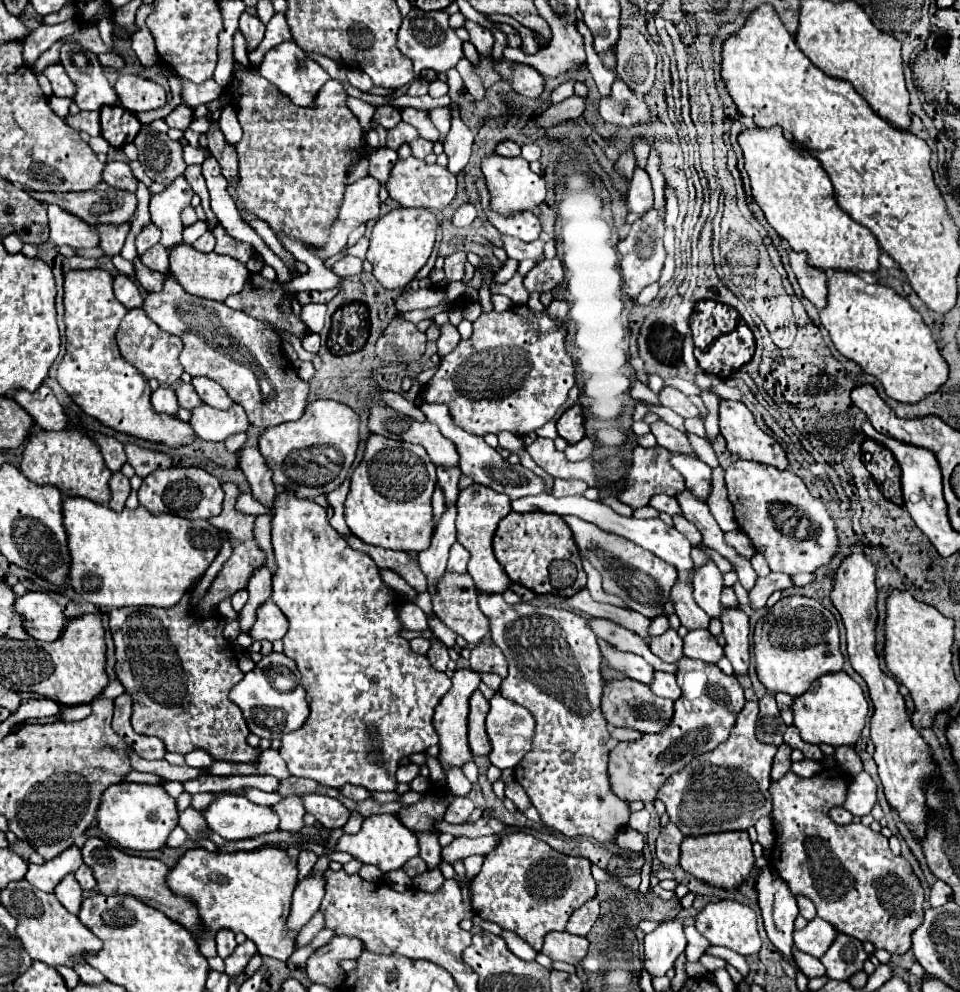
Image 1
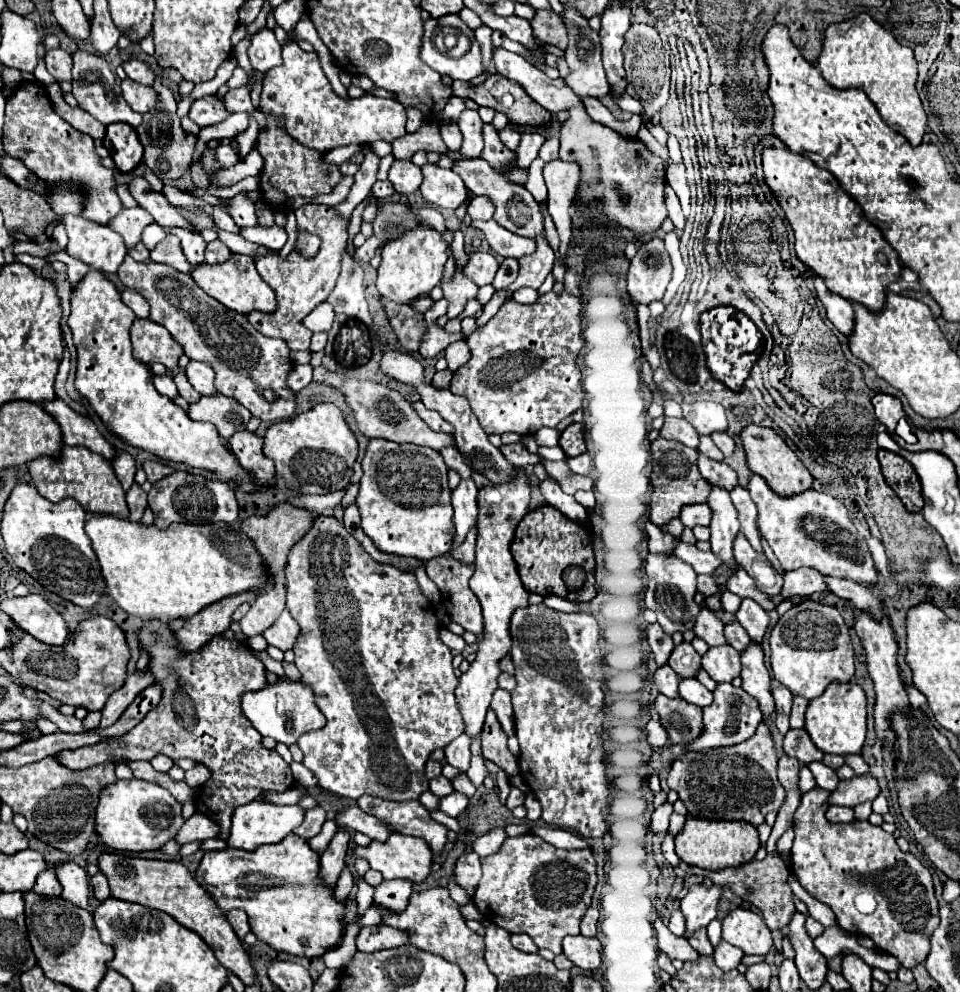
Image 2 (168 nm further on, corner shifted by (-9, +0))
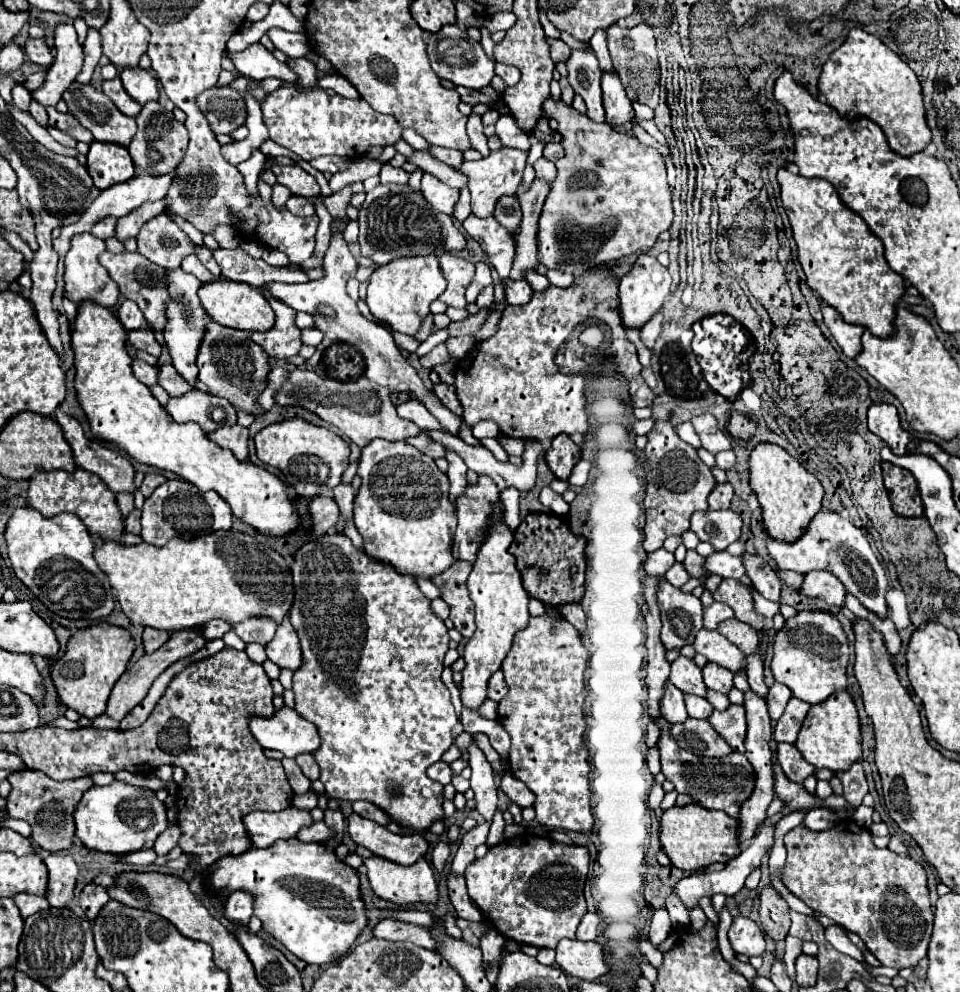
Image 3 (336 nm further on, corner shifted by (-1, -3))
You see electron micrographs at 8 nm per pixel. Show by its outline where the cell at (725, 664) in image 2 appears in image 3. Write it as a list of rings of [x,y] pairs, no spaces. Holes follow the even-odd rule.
[[[707,663],[703,669],[703,677],[705,677],[705,685],[713,691],[719,691],[723,695],[727,695],[733,689],[733,675],[727,673],[727,669],[715,665],[715,663]]]

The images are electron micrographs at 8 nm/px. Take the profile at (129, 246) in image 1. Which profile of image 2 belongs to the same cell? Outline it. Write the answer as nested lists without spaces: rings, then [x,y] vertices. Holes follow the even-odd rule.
[[[125,256],[117,274],[129,290],[139,292],[149,302],[149,318],[169,330],[189,360],[209,364],[215,370],[215,384],[223,396],[235,398],[263,422],[279,422],[295,414],[295,392],[287,386],[287,376],[293,368],[287,342],[259,334],[243,314],[227,310],[221,302],[207,296],[189,274],[171,266],[137,262]]]

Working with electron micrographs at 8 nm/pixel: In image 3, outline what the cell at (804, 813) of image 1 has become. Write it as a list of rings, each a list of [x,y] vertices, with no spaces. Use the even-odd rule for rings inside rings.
[[[841,821],[827,831],[809,831],[801,825],[785,835],[787,861],[781,871],[783,885],[799,897],[815,913],[833,919],[843,929],[857,933],[865,947],[887,967],[917,967],[927,955],[927,945],[933,929],[933,911],[929,903],[929,889],[925,869],[909,855],[897,855],[889,849],[877,849],[871,833],[861,829],[855,821]]]

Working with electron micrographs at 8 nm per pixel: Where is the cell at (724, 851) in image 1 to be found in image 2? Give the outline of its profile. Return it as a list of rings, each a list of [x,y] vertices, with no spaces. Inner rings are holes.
[[[687,818],[685,828],[675,836],[675,850],[677,856],[689,864],[699,866],[705,870],[725,870],[725,868],[739,868],[755,858],[759,850],[759,834],[757,828],[747,822],[703,822],[699,818]]]

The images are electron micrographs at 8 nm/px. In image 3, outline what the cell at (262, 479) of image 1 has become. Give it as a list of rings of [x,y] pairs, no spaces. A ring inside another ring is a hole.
[[[231,425],[231,427],[221,427],[221,429],[215,429],[213,433],[207,435],[213,443],[217,443],[219,447],[225,447],[225,449],[231,449],[233,455],[239,459],[239,461],[247,461],[247,429],[241,427],[241,425]]]

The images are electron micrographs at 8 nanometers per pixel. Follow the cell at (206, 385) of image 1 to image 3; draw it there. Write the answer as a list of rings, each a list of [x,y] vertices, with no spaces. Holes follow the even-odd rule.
[[[177,267],[177,269],[165,269],[165,285],[169,291],[169,301],[165,303],[167,323],[163,327],[163,341],[173,357],[173,367],[187,379],[187,383],[195,385],[195,379],[197,379],[195,359],[197,359],[201,341],[207,333],[207,323],[211,321],[197,297],[197,291],[201,289],[203,283],[195,275],[185,273],[181,267]]]

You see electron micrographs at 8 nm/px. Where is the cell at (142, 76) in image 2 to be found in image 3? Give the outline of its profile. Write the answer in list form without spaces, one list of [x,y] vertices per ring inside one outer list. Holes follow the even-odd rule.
[[[135,67],[135,69],[125,69],[119,77],[121,77],[123,87],[129,93],[129,97],[135,99],[141,107],[147,101],[157,101],[159,99],[159,83],[149,71],[145,71],[141,67]]]

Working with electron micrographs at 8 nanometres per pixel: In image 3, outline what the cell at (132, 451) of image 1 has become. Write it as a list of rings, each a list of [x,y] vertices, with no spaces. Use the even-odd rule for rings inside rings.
[[[147,473],[145,475],[145,479],[143,479],[143,485],[139,487],[139,491],[143,493],[143,497],[147,499],[147,497],[151,497],[151,493],[159,487],[159,485],[163,485],[167,479],[163,477],[163,475],[159,475],[159,473]]]

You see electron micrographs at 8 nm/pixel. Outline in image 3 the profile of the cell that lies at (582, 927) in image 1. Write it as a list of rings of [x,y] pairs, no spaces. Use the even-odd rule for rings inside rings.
[[[587,913],[587,915],[581,919],[581,925],[579,925],[579,929],[577,929],[577,939],[579,939],[579,941],[595,941],[597,935],[601,933],[599,923],[601,923],[601,919],[599,919],[597,913]]]

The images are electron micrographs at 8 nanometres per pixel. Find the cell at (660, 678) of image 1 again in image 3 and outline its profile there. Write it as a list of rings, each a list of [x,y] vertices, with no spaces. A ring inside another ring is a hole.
[[[685,695],[685,705],[689,711],[689,717],[695,717],[695,719],[709,719],[709,715],[713,713],[711,703],[695,695]]]

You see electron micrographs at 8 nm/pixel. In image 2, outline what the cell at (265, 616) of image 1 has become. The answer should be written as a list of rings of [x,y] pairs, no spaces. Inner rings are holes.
[[[283,610],[283,614],[275,620],[275,624],[263,632],[267,644],[277,646],[283,652],[293,648],[297,636],[299,636],[299,624],[291,618],[289,610]]]

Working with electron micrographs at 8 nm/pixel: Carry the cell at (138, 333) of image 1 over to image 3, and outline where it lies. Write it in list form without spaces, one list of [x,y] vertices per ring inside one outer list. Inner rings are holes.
[[[137,329],[137,331],[131,331],[129,333],[129,341],[135,349],[143,349],[155,357],[161,355],[161,345],[159,341],[155,339],[155,333],[151,329]]]

